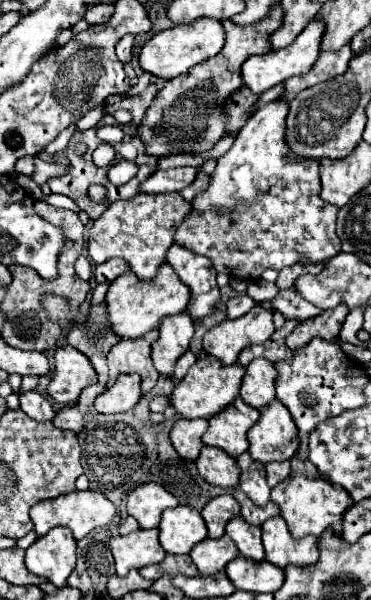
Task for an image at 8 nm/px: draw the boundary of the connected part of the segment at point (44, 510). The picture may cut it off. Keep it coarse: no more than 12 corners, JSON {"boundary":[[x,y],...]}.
{"boundary":[[73,491],[31,509],[41,537],[61,525],[75,539],[109,525],[115,505],[97,491]]}

